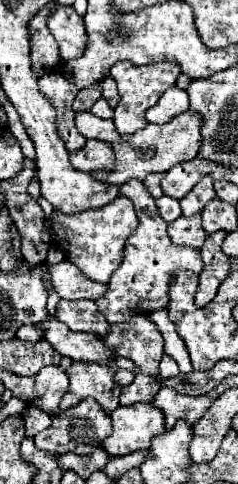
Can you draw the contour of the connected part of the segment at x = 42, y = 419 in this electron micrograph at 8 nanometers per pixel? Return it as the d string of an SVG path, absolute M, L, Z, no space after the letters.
M26 407L22 417L24 417L24 427L26 427L26 437L34 437L42 429L50 427L50 421L52 421L50 415L46 415L44 411L38 411L36 407Z

